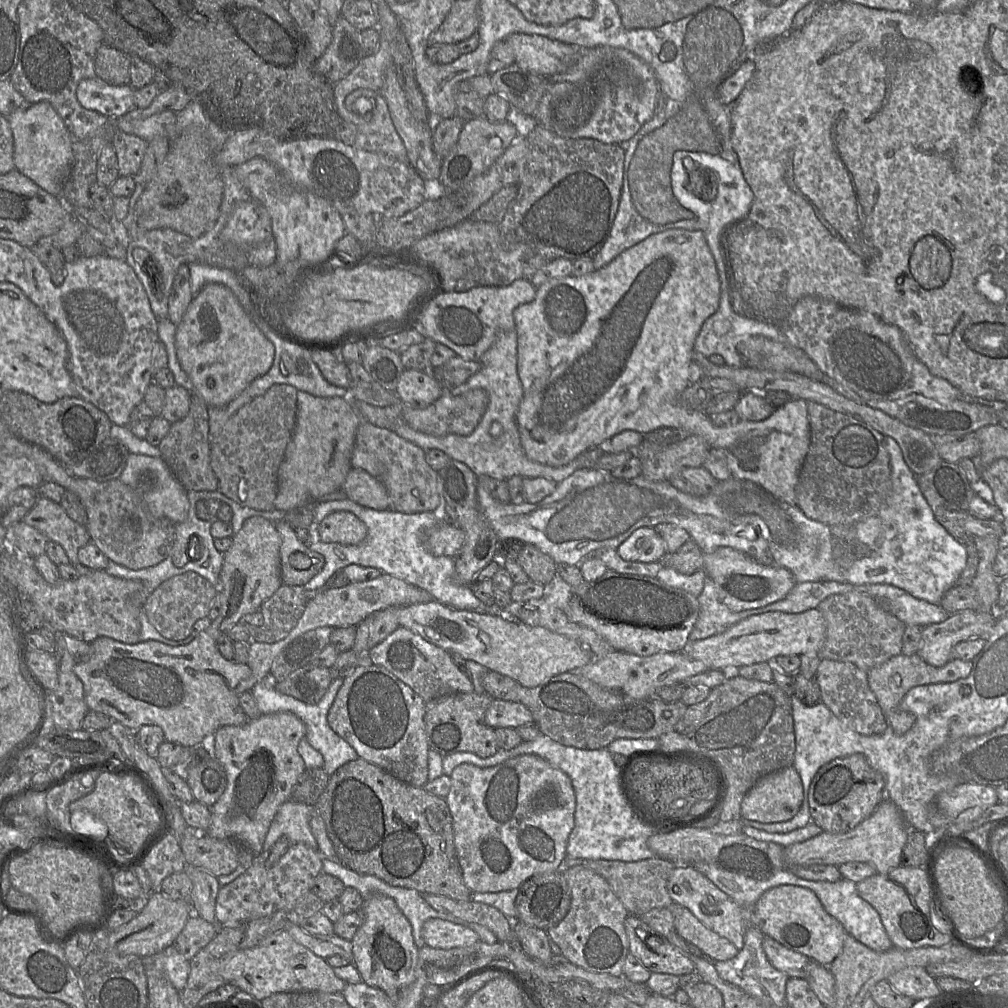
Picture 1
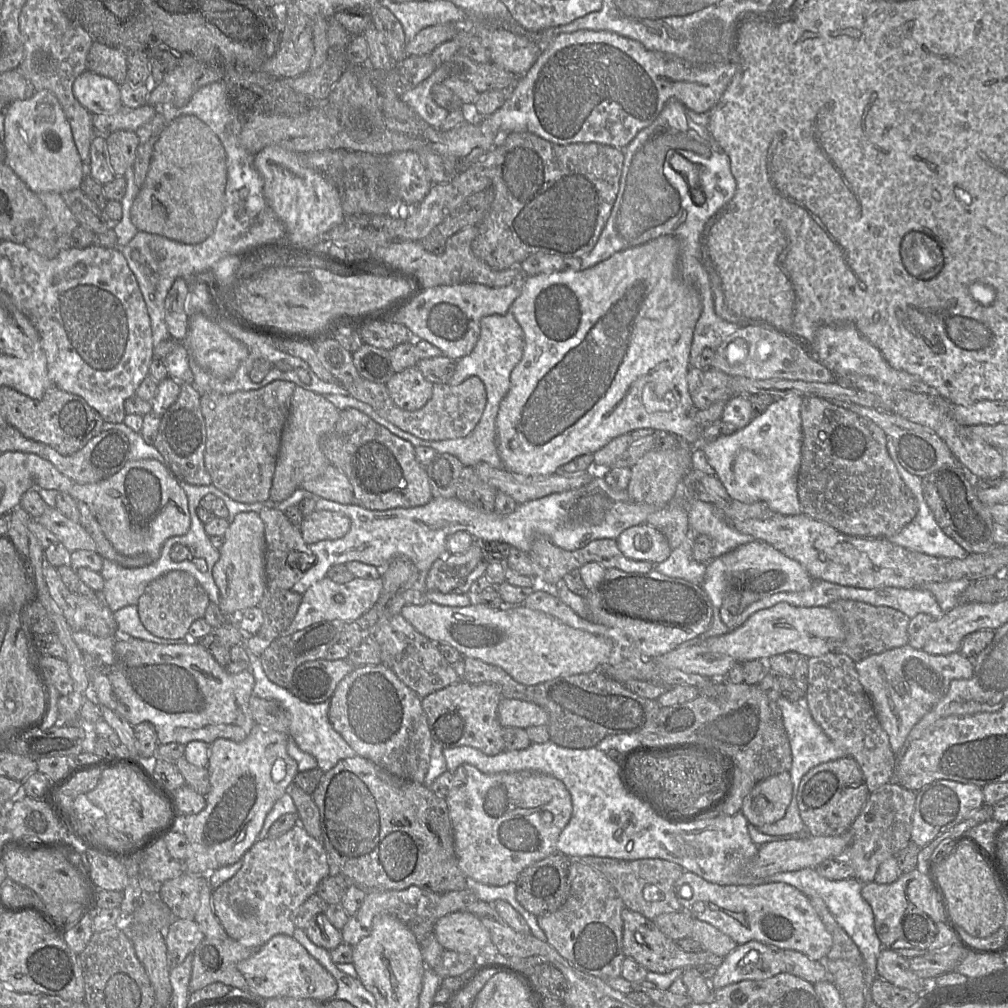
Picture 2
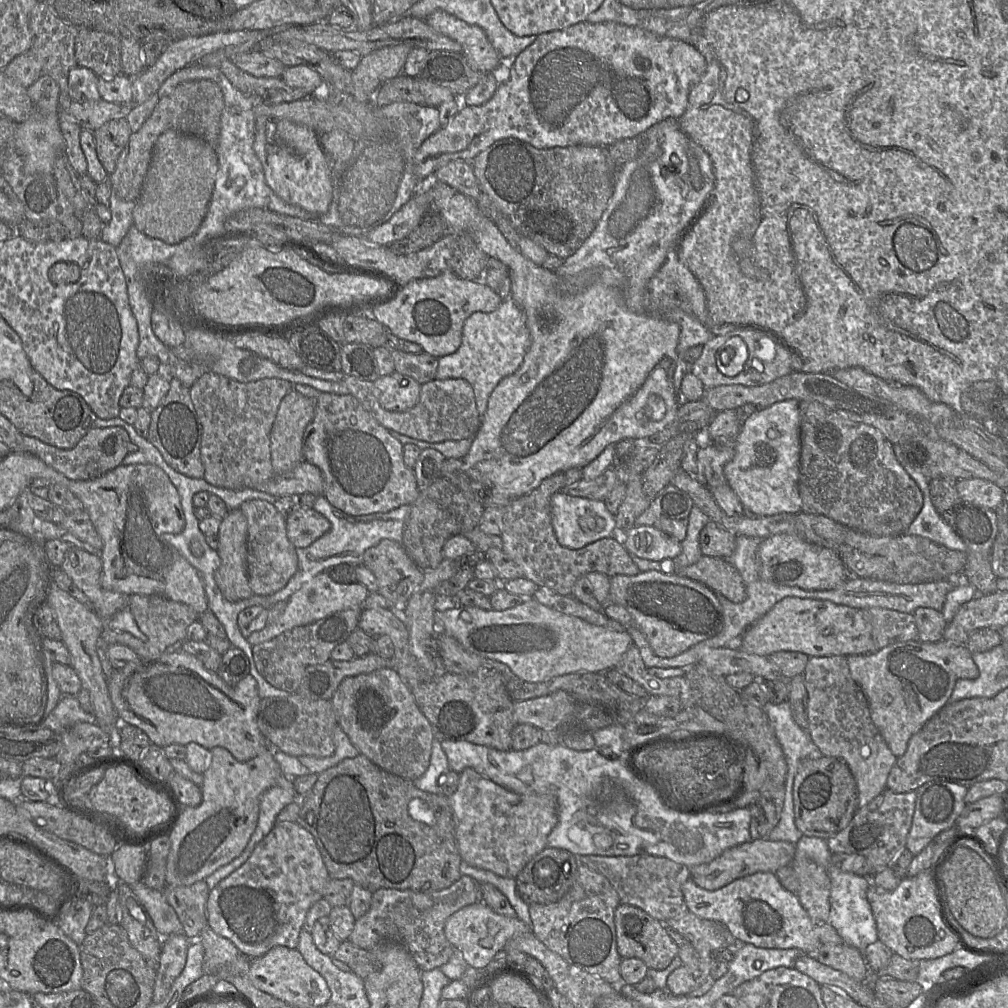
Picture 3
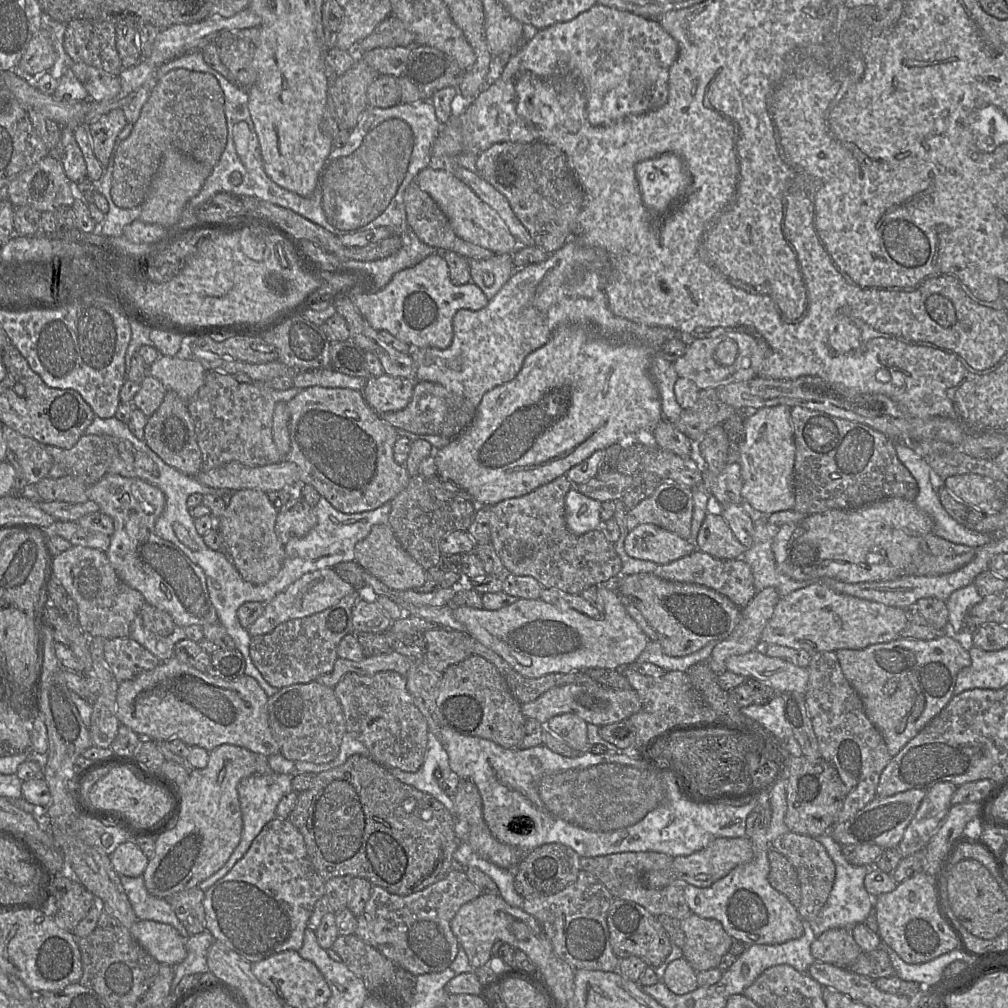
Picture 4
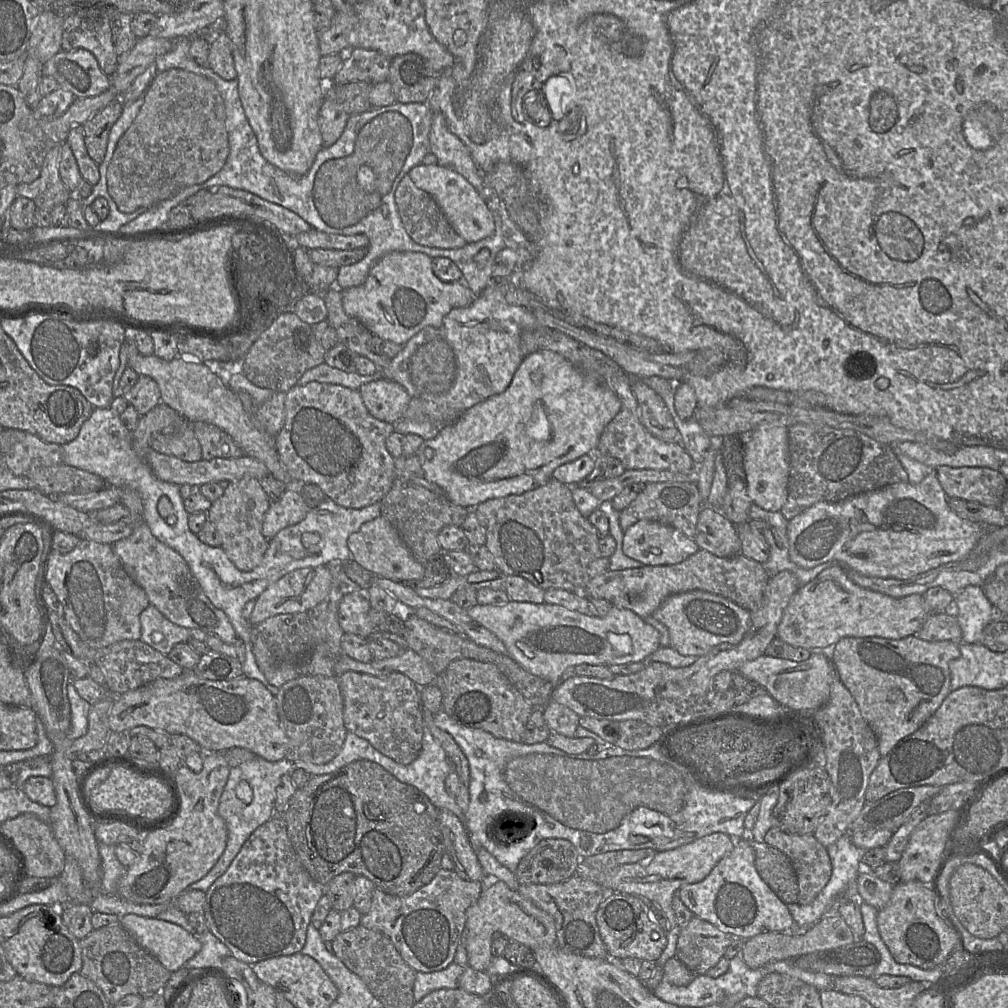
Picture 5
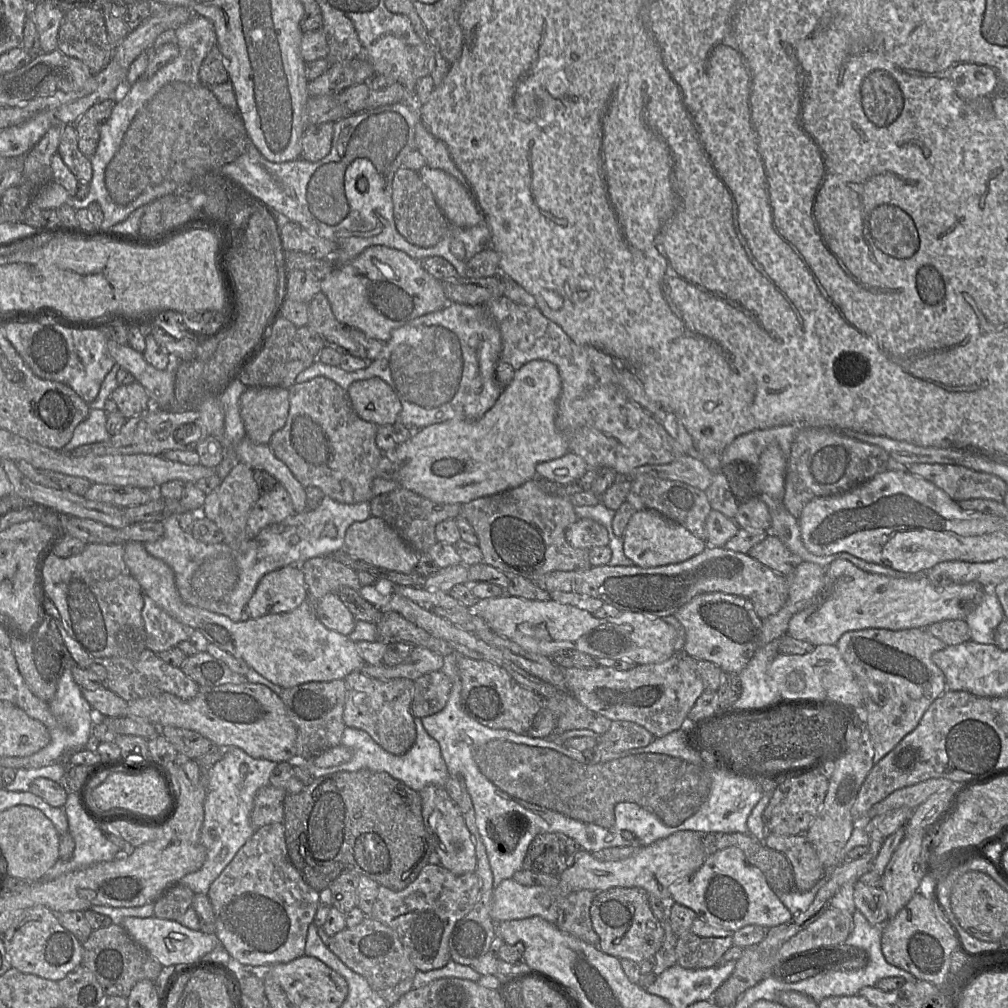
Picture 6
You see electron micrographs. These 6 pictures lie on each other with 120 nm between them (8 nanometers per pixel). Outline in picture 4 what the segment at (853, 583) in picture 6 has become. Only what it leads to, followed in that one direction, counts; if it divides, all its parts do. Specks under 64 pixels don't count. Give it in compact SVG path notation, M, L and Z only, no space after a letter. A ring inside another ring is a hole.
M812 583L780 598L761 634L762 645L775 644L810 654L840 649L864 649L900 637L909 609L895 608L854 596L837 593L823 584Z

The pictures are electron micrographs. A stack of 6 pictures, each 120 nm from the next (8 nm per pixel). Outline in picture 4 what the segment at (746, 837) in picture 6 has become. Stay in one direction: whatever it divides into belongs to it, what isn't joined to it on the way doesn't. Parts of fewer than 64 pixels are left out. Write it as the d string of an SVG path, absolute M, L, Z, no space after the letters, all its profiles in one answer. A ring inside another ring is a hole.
M774 848L769 849L768 859L770 863L769 883L798 909L801 903L801 886L794 866Z

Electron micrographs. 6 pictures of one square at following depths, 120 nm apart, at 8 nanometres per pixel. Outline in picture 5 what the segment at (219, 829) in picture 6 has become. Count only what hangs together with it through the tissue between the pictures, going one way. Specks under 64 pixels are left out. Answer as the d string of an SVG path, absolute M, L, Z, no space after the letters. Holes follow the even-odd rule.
M256 756L254 759L230 769L218 806L218 813L227 827L226 848L207 875L192 883L186 890L200 890L206 893L212 883L226 872L250 835L275 816L276 788L280 779L297 768L306 770L306 762L292 762L287 759L270 762Z

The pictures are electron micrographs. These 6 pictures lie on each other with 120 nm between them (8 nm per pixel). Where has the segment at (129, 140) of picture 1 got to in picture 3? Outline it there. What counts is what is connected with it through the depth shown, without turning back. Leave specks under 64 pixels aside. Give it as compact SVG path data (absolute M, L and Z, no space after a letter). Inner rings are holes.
M126 118L112 119L93 132L97 156L110 175L132 134Z

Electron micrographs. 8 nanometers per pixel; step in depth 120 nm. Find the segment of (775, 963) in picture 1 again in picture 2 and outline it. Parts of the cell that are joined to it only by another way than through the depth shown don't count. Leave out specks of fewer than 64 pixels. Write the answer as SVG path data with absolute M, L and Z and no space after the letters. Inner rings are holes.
M780 950L781 959L785 964L786 972L802 978L812 984L829 980L829 973L822 961L814 961L795 950Z

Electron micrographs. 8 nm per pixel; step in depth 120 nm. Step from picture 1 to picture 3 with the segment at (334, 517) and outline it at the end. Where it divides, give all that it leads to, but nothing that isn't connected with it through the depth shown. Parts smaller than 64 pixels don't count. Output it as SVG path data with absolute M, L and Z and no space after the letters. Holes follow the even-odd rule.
M313 508L293 509L285 520L288 539L296 548L311 545L331 527L329 520Z

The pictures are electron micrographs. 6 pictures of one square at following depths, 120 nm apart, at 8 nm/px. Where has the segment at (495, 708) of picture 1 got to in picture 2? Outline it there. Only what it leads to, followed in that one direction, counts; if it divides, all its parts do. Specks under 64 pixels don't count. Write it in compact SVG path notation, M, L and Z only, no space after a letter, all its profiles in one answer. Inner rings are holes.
M505 698L499 702L497 717L503 728L517 727L523 729L547 725L549 718L547 712L534 703Z

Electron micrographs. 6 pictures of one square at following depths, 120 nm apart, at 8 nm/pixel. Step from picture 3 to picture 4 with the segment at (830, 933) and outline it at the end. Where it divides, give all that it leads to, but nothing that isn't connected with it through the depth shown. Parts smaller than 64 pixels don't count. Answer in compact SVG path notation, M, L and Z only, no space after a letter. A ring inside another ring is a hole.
M789 831L777 837L771 848L783 854L794 866L801 886L801 903L798 912L807 922L813 920L825 905L832 890L836 868L825 847L818 839Z

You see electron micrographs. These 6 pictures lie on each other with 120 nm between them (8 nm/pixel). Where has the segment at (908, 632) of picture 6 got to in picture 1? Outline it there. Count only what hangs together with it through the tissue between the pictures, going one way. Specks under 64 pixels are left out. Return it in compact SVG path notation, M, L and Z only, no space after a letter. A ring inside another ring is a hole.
M899 654L869 670L867 672L867 679L869 687L875 694L886 718L887 726L891 726L897 735L903 735L916 721L914 714L900 707L902 699L910 689L917 686L955 682L958 679L968 677L971 670L971 661L951 659L942 667L934 667L927 664L918 654L909 656Z

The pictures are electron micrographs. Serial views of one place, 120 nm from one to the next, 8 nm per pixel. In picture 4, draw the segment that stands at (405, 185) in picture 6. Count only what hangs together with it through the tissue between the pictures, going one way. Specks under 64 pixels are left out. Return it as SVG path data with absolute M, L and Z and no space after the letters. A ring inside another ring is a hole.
M415 181L410 183L404 192L404 204L409 227L416 234L418 239L425 244L439 250L455 252L469 260L488 259L493 256L492 251L458 237L452 229L448 218L438 207L436 202L426 192L421 190Z

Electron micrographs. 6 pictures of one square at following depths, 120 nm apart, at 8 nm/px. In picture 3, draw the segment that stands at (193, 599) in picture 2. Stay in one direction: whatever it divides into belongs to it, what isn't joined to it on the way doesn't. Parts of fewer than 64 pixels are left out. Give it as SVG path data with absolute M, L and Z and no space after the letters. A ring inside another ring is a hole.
M157 594L131 595L129 607L139 629L148 636L148 642L154 647L169 647L185 641L189 625L200 617L190 606Z

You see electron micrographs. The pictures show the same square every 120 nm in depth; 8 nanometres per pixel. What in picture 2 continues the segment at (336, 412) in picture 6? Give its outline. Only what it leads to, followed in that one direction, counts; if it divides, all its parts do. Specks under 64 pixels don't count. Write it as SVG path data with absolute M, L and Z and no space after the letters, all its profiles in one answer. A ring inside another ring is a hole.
M357 409L340 411L334 428L320 439L320 448L329 464L347 477L355 504L363 508L412 508L425 505L433 498L426 467L415 458L415 446Z

